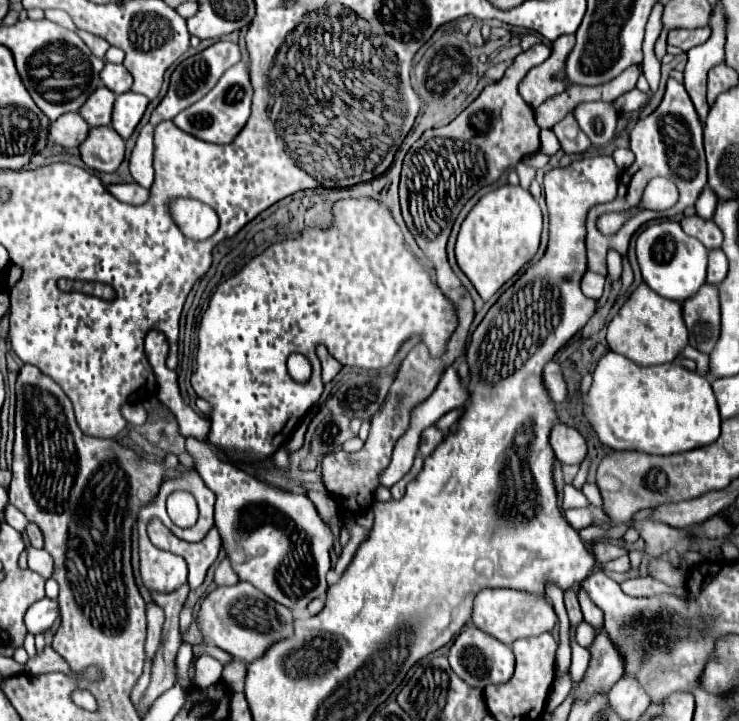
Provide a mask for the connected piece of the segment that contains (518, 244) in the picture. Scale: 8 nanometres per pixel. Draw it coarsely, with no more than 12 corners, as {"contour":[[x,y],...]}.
{"contour":[[502,185],[464,219],[456,261],[488,301],[540,247],[530,191]]}

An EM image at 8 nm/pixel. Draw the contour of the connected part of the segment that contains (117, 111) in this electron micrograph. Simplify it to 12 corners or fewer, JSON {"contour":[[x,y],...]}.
{"contour":[[128,91],[116,97],[112,127],[122,139],[134,133],[148,97]]}

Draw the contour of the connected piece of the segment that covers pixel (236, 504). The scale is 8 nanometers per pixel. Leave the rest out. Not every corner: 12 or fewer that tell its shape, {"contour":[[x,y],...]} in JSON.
{"contour":[[198,439],[240,581],[292,611],[328,587],[332,531],[306,493]]}

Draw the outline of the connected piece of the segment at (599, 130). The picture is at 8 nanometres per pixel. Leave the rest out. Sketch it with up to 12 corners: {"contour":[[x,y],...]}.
{"contour":[[604,101],[580,103],[574,115],[592,145],[616,135],[618,113]]}

